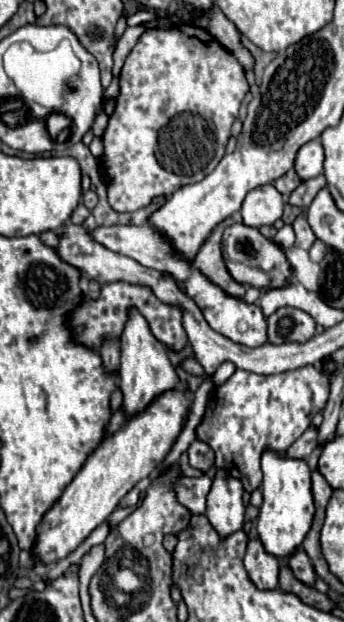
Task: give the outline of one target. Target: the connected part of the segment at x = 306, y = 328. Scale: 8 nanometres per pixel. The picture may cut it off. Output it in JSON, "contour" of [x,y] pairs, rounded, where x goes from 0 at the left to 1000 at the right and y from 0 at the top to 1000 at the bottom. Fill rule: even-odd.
{"contour":[[[814,494],[779,513],[779,545],[785,551],[884,551],[919,535],[913,513],[855,494]]]}

